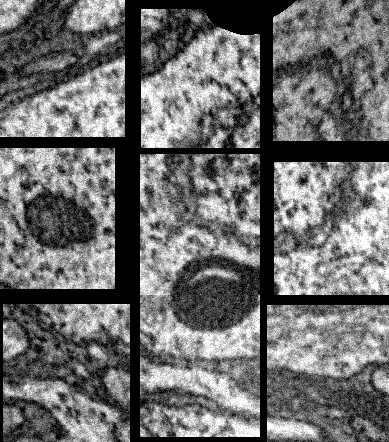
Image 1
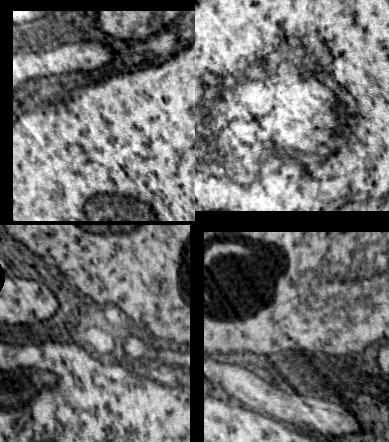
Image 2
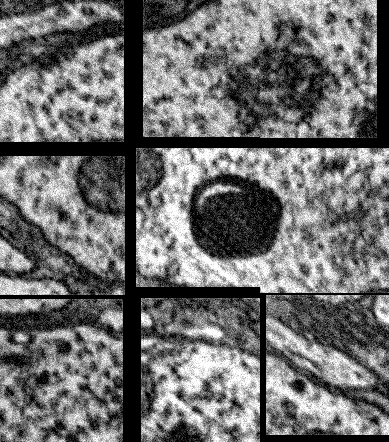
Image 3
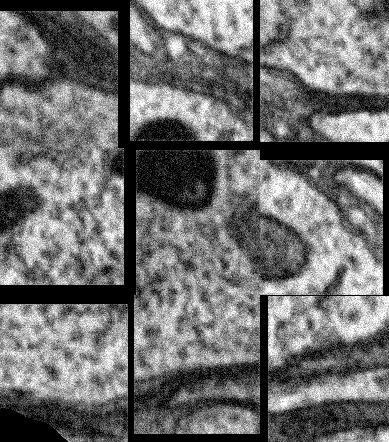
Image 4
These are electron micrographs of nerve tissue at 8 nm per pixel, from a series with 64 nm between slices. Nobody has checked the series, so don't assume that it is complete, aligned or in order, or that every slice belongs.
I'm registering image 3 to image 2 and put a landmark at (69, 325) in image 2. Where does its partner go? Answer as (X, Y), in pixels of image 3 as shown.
(80, 309)

